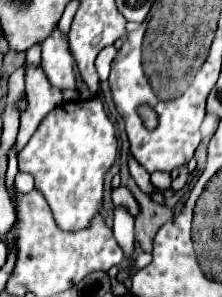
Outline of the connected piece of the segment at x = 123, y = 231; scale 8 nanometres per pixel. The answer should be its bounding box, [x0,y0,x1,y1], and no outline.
[114,205,134,257]

